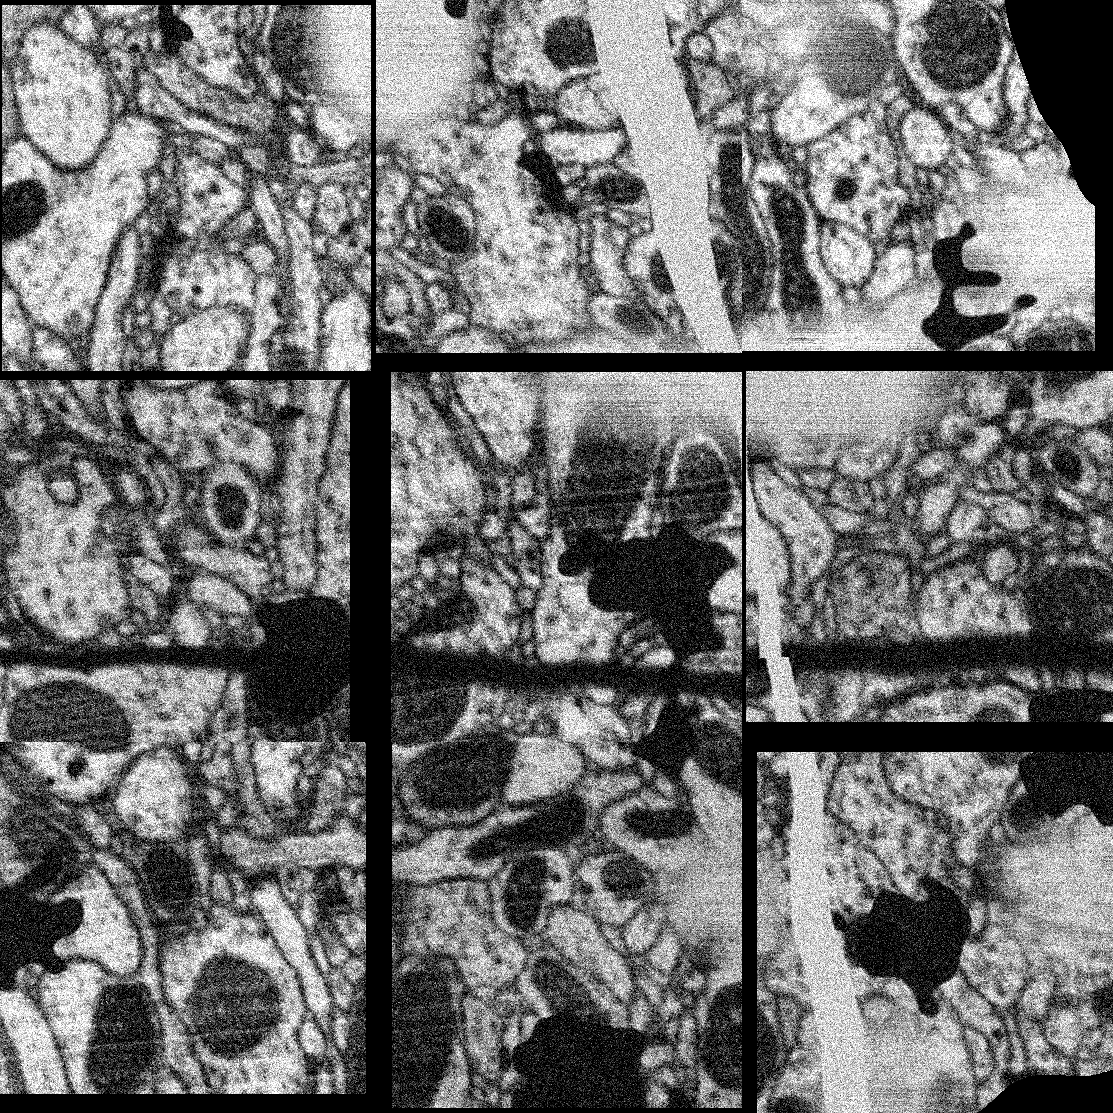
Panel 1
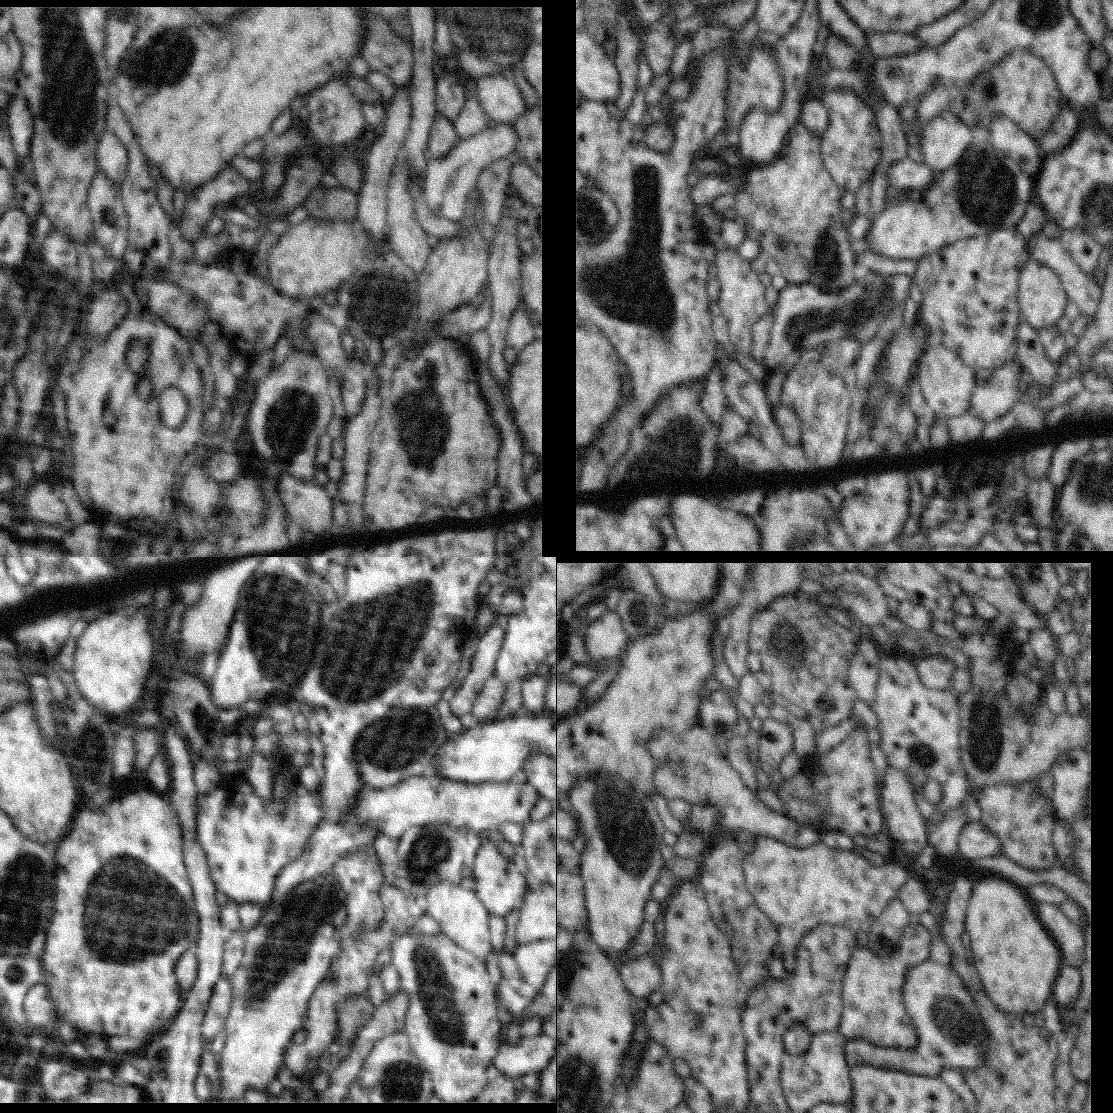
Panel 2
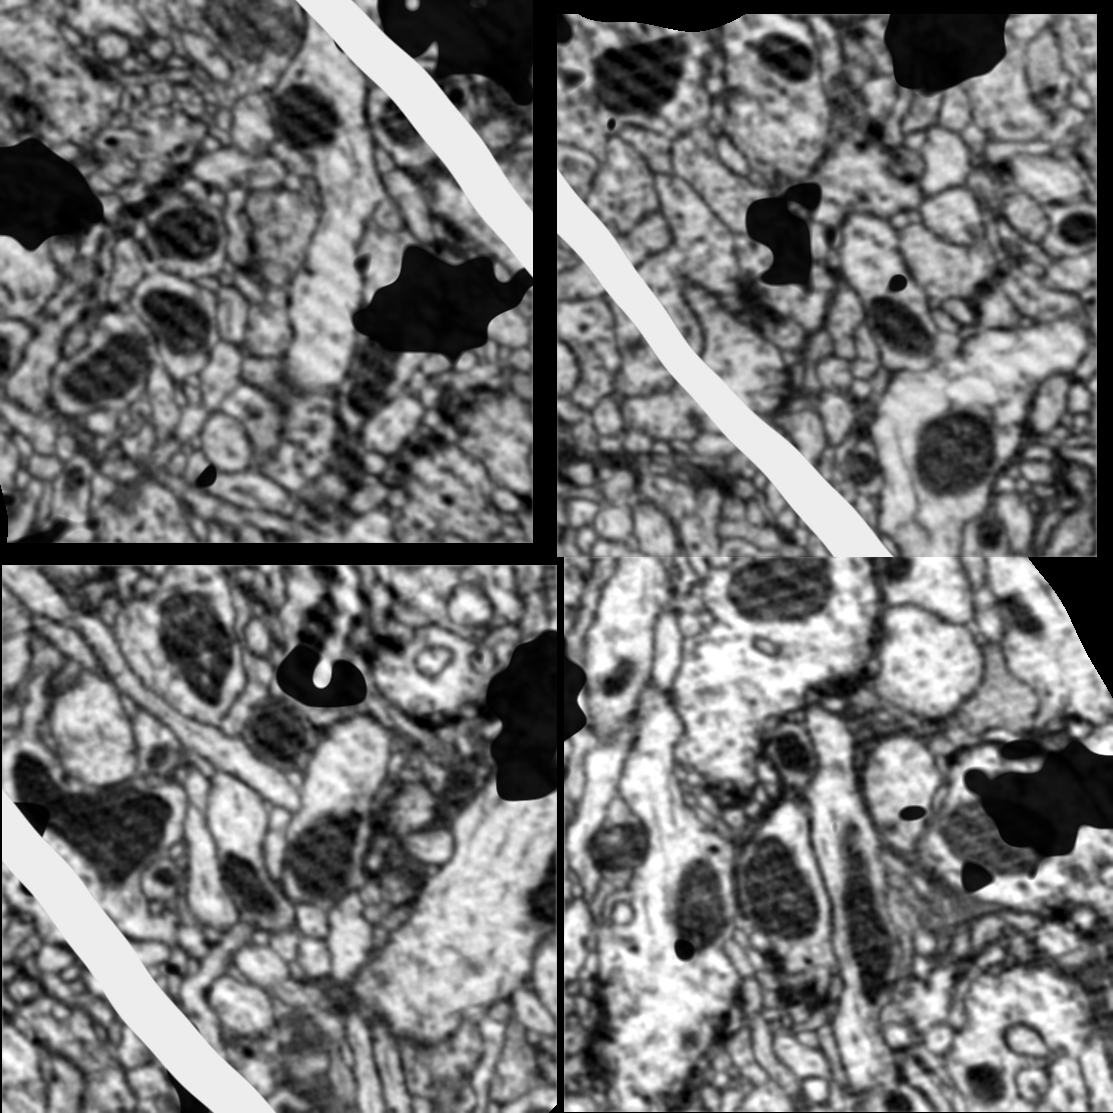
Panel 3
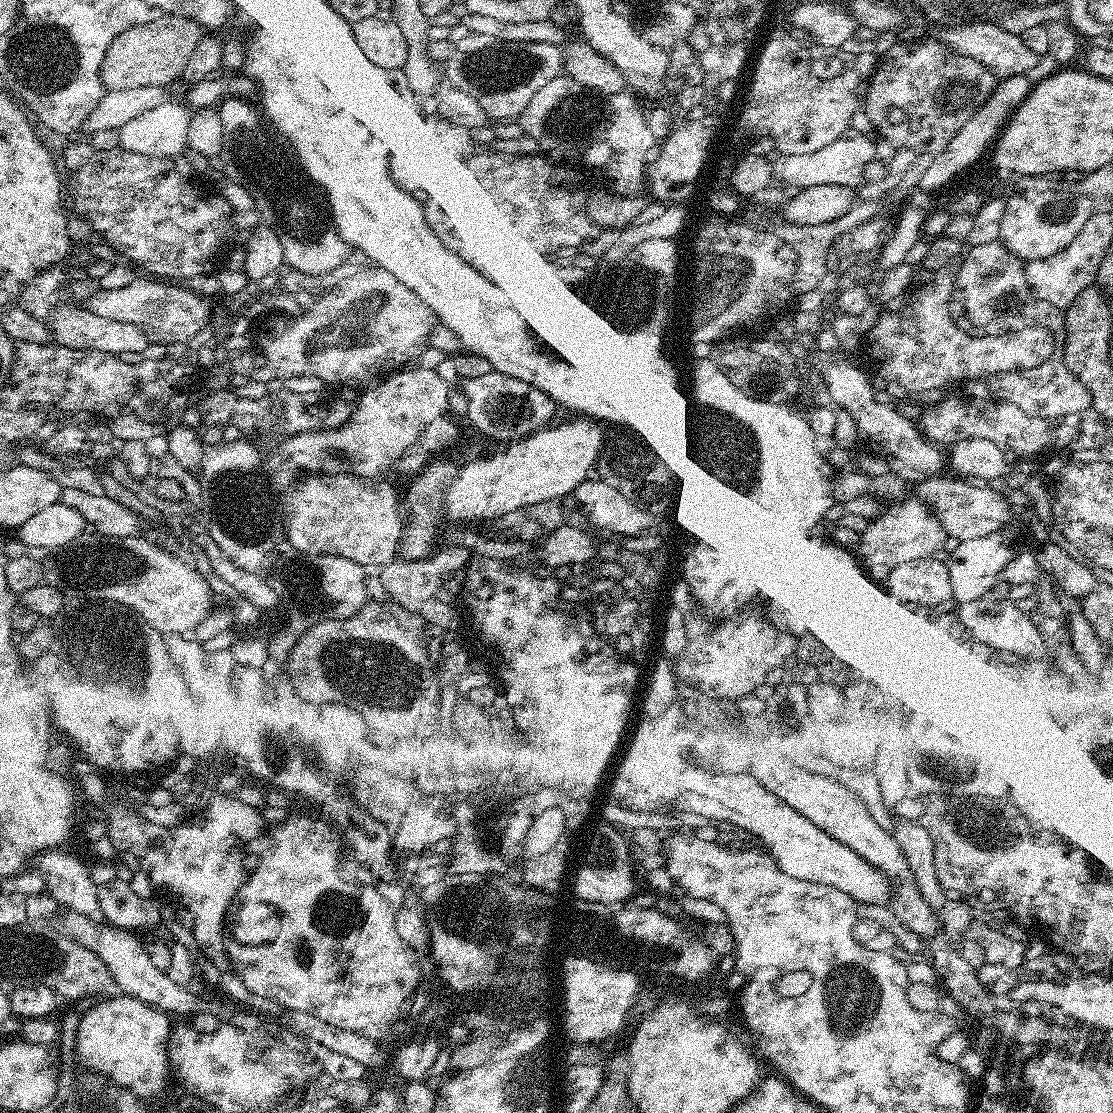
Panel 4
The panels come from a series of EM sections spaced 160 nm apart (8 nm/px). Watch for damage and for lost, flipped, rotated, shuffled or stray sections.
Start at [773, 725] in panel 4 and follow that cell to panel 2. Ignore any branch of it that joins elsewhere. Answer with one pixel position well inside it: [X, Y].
[429, 854]

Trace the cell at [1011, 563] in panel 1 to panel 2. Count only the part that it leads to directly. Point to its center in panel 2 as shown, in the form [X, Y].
[936, 672]

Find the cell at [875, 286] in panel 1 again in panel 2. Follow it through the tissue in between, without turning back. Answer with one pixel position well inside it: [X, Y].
[1000, 393]

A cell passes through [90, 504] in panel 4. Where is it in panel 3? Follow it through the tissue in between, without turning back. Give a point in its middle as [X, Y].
[208, 900]

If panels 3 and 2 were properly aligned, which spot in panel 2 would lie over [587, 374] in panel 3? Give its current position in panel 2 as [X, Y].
[890, 960]

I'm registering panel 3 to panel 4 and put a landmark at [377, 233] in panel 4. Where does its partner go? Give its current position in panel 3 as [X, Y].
[337, 328]

